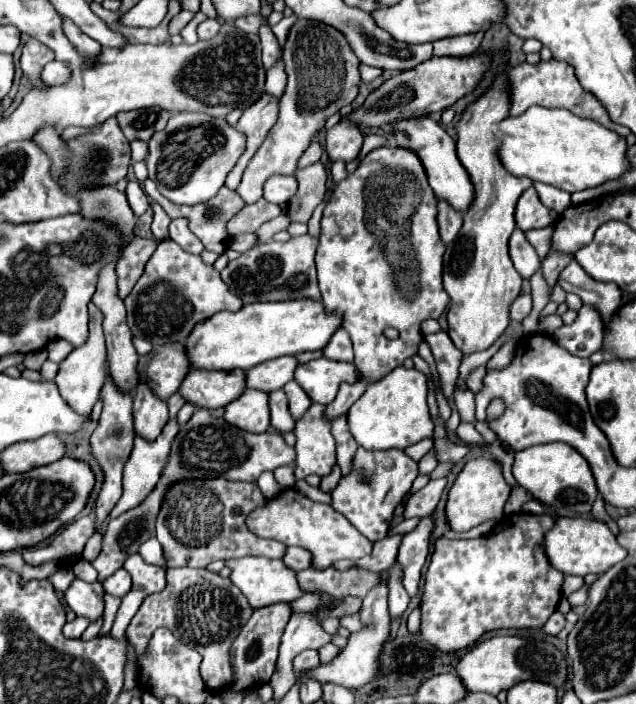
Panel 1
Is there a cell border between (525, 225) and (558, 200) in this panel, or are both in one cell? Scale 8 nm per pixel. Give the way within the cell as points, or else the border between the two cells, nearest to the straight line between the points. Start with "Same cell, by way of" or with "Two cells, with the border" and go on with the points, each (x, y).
Two cells, with the border (533, 186), (538, 192), (542, 205), (559, 214)

